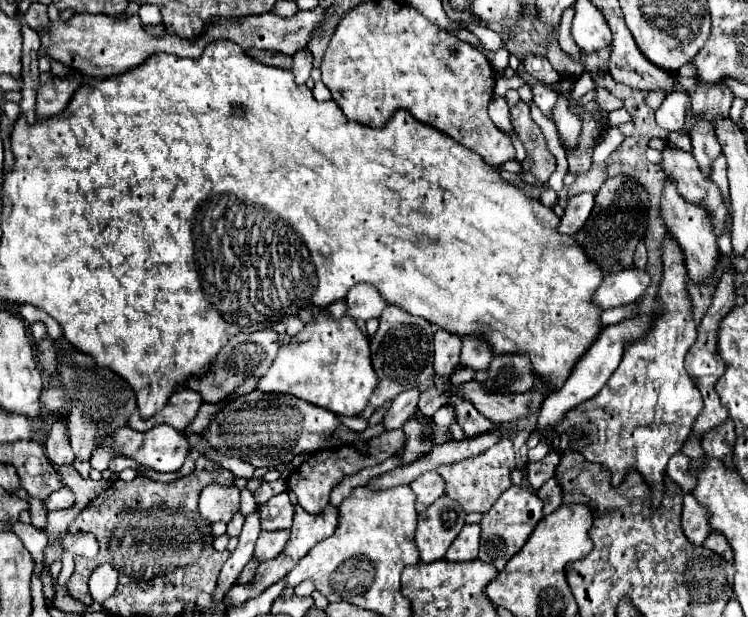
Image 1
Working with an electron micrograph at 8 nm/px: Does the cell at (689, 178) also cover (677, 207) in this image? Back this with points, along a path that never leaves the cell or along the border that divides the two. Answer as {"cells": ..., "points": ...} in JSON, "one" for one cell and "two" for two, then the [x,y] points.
{"cells":"two","points":[[666,177],[672,177],[677,182],[678,193],[683,198],[706,210],[713,234],[717,237]]}

